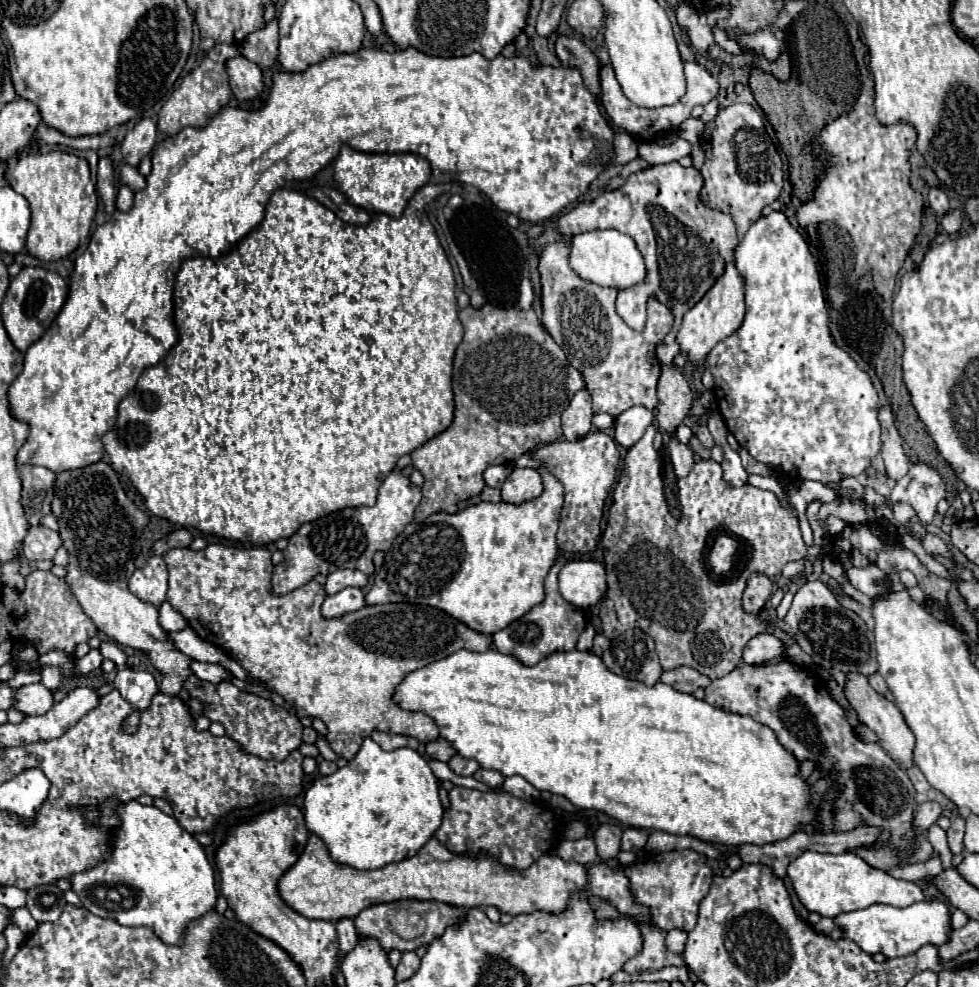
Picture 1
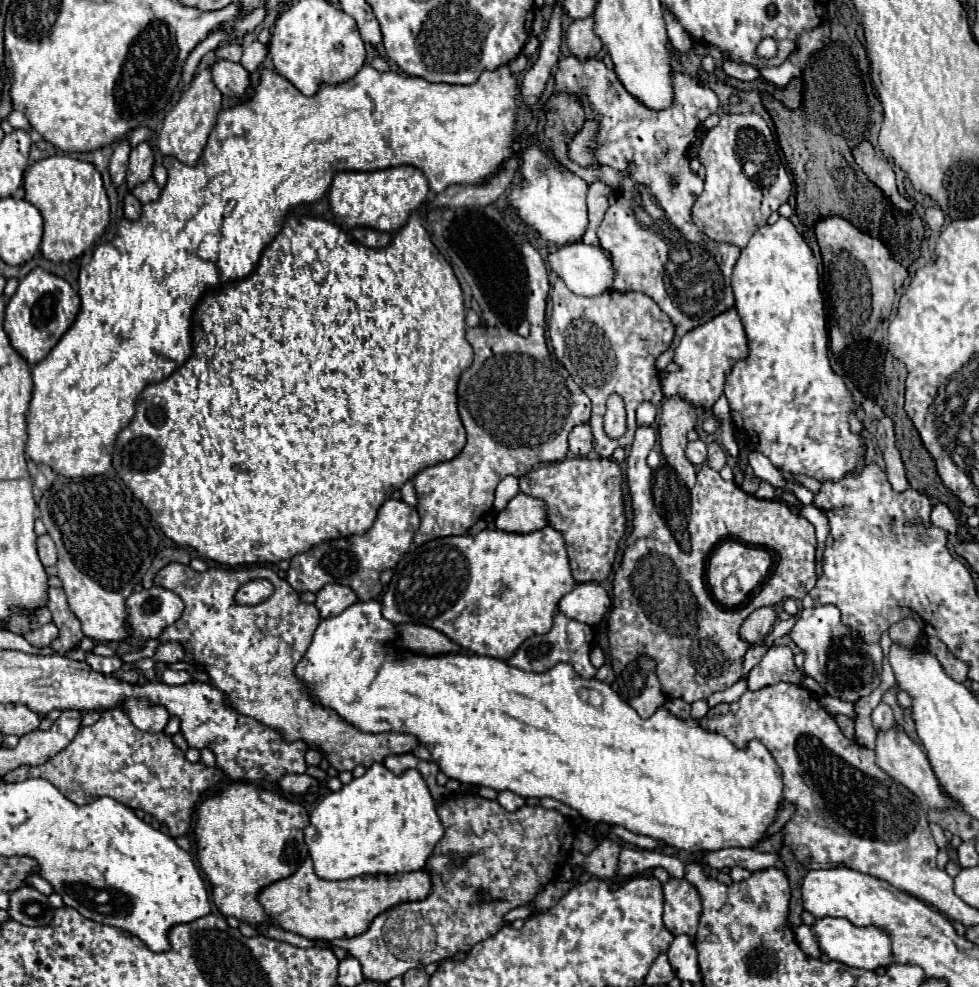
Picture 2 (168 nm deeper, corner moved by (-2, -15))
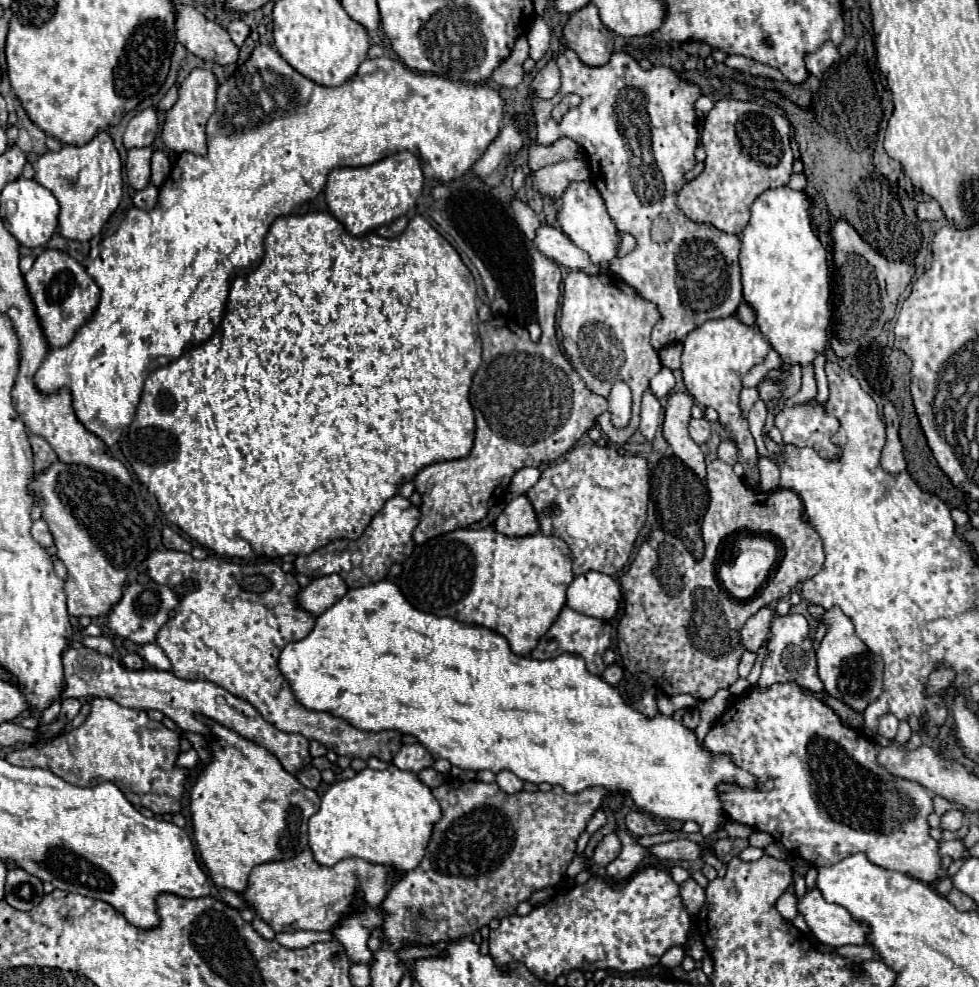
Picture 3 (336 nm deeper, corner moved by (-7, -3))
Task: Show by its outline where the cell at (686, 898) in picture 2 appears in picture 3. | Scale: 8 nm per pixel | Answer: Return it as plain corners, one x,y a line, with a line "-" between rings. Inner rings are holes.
689,879
689,881
685,881
681,885
681,897
683,897
683,903
685,903
685,907
687,907
687,911
689,911
691,917
705,903
705,891
703,891
703,887
699,887
693,879

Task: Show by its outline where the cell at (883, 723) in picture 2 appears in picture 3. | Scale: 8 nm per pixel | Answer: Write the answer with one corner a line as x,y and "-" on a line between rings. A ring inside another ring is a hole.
883,715
879,721
879,735
885,739
895,739
899,727
899,719
895,715

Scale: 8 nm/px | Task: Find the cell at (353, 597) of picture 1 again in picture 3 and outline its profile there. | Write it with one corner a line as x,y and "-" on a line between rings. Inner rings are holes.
388,580
371,583
371,585
359,587
359,589
349,589
345,593
345,597
341,597
335,605
331,605
323,615
317,617
315,627
311,629
311,633
305,639
291,641
291,643
285,645
285,649
279,655
279,671
283,673
291,691
295,693
295,699
303,707
307,707
311,711
323,711
323,713
331,713
335,717
341,717
341,719
349,721
355,729
375,731
375,733
385,731
385,729
395,729
395,731
405,733
405,735
413,735
421,741
421,745
435,759
447,759
451,765
457,765
461,769
473,769
473,771
489,769
493,773
507,769
507,771
513,771
523,781
531,781
531,783
537,783
537,785
547,781
551,785
561,785
569,793
579,793
579,791
593,787
593,785
603,785
609,791
631,793
631,797
633,797
633,801
639,809
653,813
659,819
697,821
703,837
709,837
711,833
721,829
721,823
723,823
723,807
721,807
721,801
719,801
719,795
717,795
719,783
733,781
741,787
753,787
753,789
757,787
757,779
753,779
753,775
749,775
747,771
741,771
739,767
735,767
727,755
719,755
719,757
709,755
697,743
695,733
689,731
687,727
683,727
681,721
675,721
673,717
667,717
667,715
661,715
661,713
655,715
653,719
645,719
641,713
631,709
621,699
621,695
617,693
615,687
611,687
609,683
605,683
597,675
591,675
585,669
583,657
569,655
569,653
563,653
563,655
559,655
555,659
547,659
547,661
537,661
537,659
531,659
531,657
517,657
509,649
507,639
503,635
487,629
487,627
459,623
451,617
437,617
437,615
431,615
431,613
417,611
403,597
399,587

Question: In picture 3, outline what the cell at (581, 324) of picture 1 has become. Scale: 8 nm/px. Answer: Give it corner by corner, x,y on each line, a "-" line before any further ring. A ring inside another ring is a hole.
571,271
563,281
563,289
563,315
559,323
563,333
563,349
587,389
595,395
607,397
613,383
625,381
633,391
631,429
613,427
607,411
597,417
597,423
607,433
609,441
625,443
639,427
641,395
645,387
649,387
649,379
661,369
659,353
649,341
651,329
659,319
659,311
653,303
641,299
641,295
637,295
637,291
633,291
633,287
629,287
623,279
611,273
587,275
583,271

